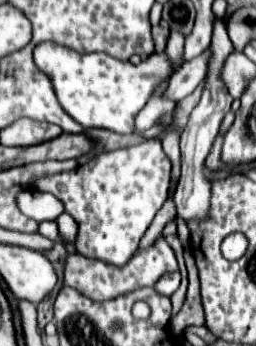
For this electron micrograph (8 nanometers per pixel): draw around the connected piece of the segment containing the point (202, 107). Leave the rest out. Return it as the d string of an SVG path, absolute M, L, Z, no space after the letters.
M216 19L214 21L214 35L212 35L212 49L214 49L214 57L210 61L210 69L208 69L208 83L206 83L206 89L202 93L202 99L200 103L194 107L194 111L190 113L190 119L188 119L188 125L182 133L182 139L180 139L180 149L182 149L182 173L180 173L180 181L178 181L178 189L174 193L174 205L176 205L176 213L180 219L184 221L202 221L208 217L210 213L210 181L208 177L204 175L204 161L214 145L214 139L218 135L218 129L220 129L220 123L224 119L224 115L230 111L230 105L232 105L232 97L228 95L226 87L222 87L220 83L220 71L222 71L222 65L226 61L226 57L234 51L232 47L232 41L226 33L226 25Z

